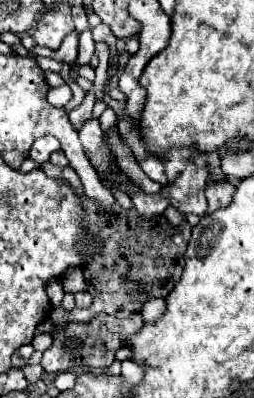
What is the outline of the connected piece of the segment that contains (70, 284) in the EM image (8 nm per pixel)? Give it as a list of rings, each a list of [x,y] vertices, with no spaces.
[[[77,267],[77,269],[69,269],[63,277],[65,277],[65,279],[63,279],[63,289],[65,289],[65,291],[77,293],[77,291],[87,289],[85,279],[83,279],[83,273],[81,273],[81,269],[79,269],[79,267]]]

